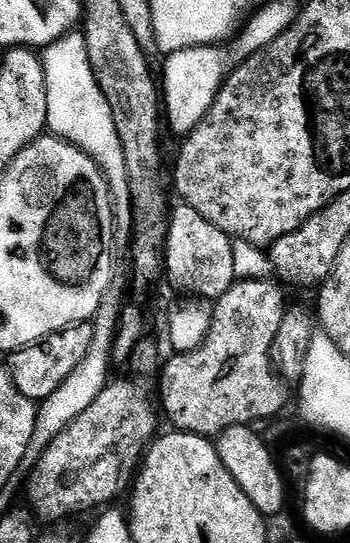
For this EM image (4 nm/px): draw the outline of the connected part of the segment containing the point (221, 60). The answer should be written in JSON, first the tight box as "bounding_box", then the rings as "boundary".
{"bounding_box":[162,45,232,135],"boundary":[[[197,45],[195,49],[181,49],[169,54],[166,60],[166,75],[162,78],[164,92],[164,115],[168,125],[181,135],[189,135],[214,106],[223,84],[231,72],[232,61],[218,45]]]}

